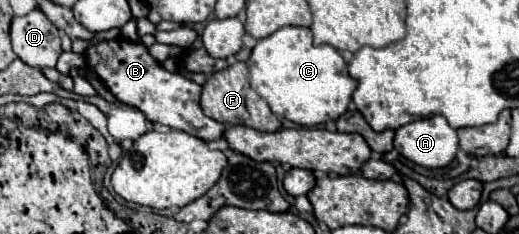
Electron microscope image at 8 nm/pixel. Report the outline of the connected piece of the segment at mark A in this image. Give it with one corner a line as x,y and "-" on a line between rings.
430,116
398,128
394,148
418,166
444,168
458,152
458,136
444,116

